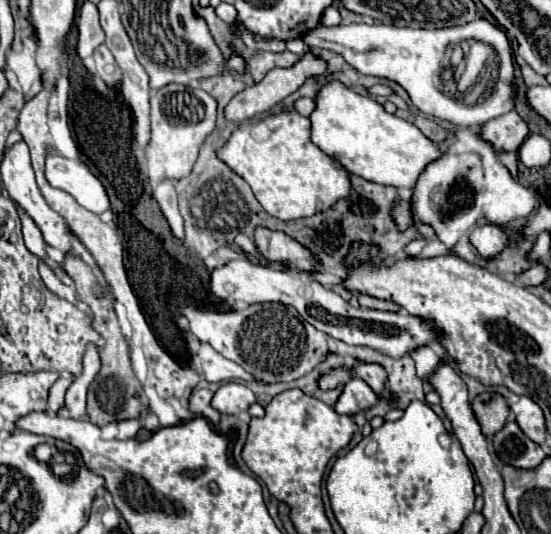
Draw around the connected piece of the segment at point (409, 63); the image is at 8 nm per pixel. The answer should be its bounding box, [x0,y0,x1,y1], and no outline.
[302,18,518,128]

